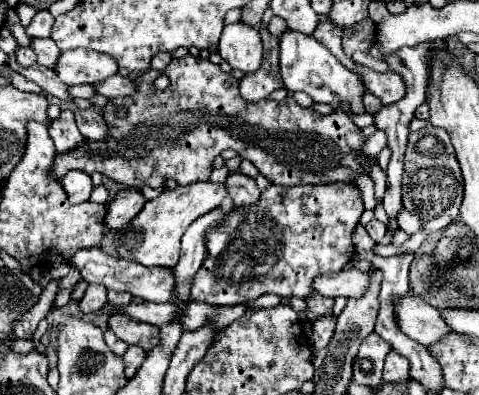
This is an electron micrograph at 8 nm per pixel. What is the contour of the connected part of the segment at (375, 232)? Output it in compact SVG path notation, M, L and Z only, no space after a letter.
M371 220L365 228L367 228L369 236L371 236L375 242L381 242L381 238L383 238L383 236L385 236L385 232L387 232L385 224L381 224L379 220Z

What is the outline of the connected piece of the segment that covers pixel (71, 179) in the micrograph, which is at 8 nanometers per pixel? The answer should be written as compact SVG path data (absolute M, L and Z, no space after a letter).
M79 170L67 172L65 178L61 180L61 184L63 184L63 188L65 188L67 196L69 196L69 202L73 202L73 204L89 200L91 190L93 190L91 176L87 172L79 172Z

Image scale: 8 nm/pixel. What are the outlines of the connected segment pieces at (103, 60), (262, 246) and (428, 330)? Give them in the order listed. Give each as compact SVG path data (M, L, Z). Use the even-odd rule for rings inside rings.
M67 50L61 52L59 64L55 66L55 72L59 78L67 84L99 84L107 80L109 76L117 74L119 66L111 56L99 54L95 50Z
M347 182L325 184L325 186L269 186L261 194L259 204L251 204L249 208L235 208L235 210L231 210L231 218L227 222L229 224L227 226L227 242L223 246L219 244L213 254L207 254L205 262L201 264L199 272L195 274L195 300L203 300L203 302L209 302L209 304L243 304L243 302L257 300L263 294L277 294L281 298L297 296L297 298L305 300L313 292L311 284L313 284L315 276L323 274L323 272L339 272L339 270L343 270L347 260L353 258L355 246L351 242L351 234L353 234L353 228L359 224L361 214L363 214L361 194L359 194L359 190L353 184L347 184Z
M413 292L397 300L395 312L399 328L423 346L431 346L443 340L443 336L451 334L451 330L443 324L443 316L439 316L439 310L429 306L421 296L415 296Z

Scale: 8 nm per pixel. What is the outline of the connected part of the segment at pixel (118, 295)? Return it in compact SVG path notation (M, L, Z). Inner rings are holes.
M109 290L107 292L107 300L109 300L111 306L127 306L133 300L133 296L127 294L127 292L113 292L113 290Z

